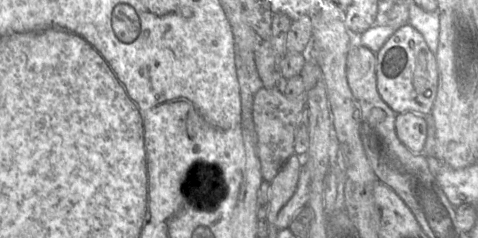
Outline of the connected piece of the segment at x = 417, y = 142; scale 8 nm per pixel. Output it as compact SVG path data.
M404 112L397 114L395 120L399 140L414 153L423 153L427 140L428 123L424 116Z

